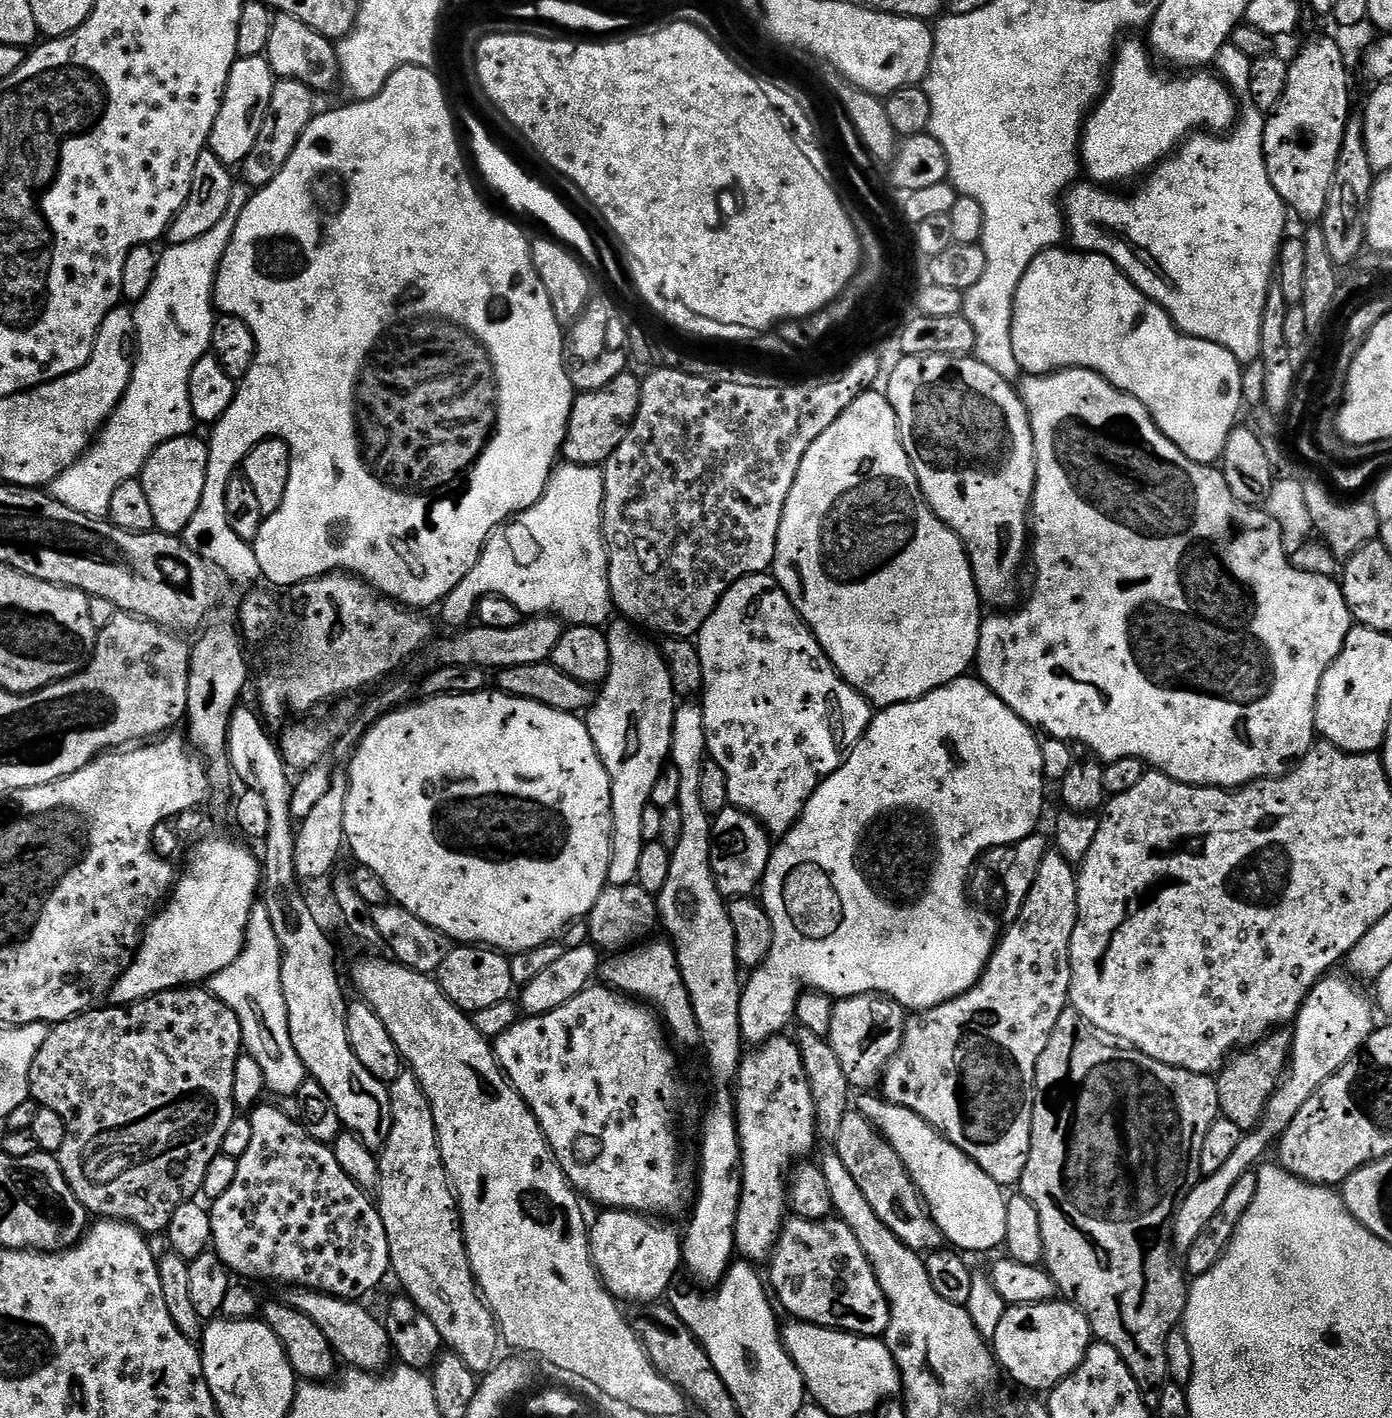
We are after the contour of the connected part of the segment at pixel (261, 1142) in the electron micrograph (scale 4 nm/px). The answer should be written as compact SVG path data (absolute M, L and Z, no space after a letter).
M261 1102L251 1109L250 1146L246 1149L246 1154L242 1154L236 1161L236 1173L234 1182L230 1182L230 1190L226 1190L226 1194L222 1194L222 1198L213 1200L210 1204L211 1247L214 1249L216 1257L228 1267L229 1273L236 1275L237 1272L240 1275L237 1277L261 1276L264 1280L277 1280L280 1284L288 1284L287 1286L312 1288L315 1292L325 1292L343 1300L359 1301L364 1298L360 1296L374 1291L383 1282L384 1275L387 1277L390 1272L390 1246L386 1242L386 1226L382 1226L379 1207L374 1203L373 1197L371 1200L368 1197L371 1195L356 1185L354 1178L350 1178L350 1174L346 1174L346 1170L342 1170L342 1166L338 1166L338 1158L334 1158L331 1147L310 1138L310 1134L306 1134L304 1127L291 1115L289 1116L282 1109L275 1108L274 1105L267 1104L267 1102Z

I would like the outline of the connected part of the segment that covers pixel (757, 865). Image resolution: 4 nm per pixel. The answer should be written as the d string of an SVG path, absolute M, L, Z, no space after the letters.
M731 806L721 810L712 820L712 845L710 866L716 888L725 898L748 898L761 887L768 858L773 845L764 825L758 823L749 812Z

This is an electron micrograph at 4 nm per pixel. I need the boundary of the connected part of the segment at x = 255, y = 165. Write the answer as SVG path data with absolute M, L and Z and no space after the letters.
M280 78L273 83L270 106L266 106L266 118L262 118L262 130L258 130L254 147L250 149L250 154L246 154L242 165L242 180L249 189L265 188L271 180L278 178L282 166L286 166L290 154L294 154L294 146L298 146L306 126L317 111L315 98L313 89L297 80Z

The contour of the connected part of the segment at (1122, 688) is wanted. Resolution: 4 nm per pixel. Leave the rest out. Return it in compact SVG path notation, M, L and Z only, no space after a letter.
M1061 368L1061 369L1059 369L1059 370L1057 370L1057 371L1055 371L1055 372L1049 372L1049 373L1048 373L1048 375L1047 375L1047 376L1029 376L1029 375L1025 375L1025 376L1024 376L1024 377L1023 377L1023 379L1021 379L1021 380L1020 380L1020 381L1019 381L1019 384L1018 384L1018 388L1019 388L1019 391L1020 391L1020 392L1021 392L1021 393L1022 393L1022 399L1023 399L1023 401L1024 401L1024 404L1025 404L1025 408L1026 408L1026 410L1027 410L1027 411L1028 411L1028 414L1029 414L1029 422L1030 422L1030 426L1031 426L1031 427L1032 427L1032 430L1033 430L1033 444L1034 444L1034 454L1035 454L1035 455L1036 455L1036 484L1035 484L1035 485L1034 485L1034 486L1033 486L1033 494L1032 494L1032 500L1031 500L1031 503L1030 503L1030 562L1031 562L1031 558L1032 558L1032 564L1033 564L1033 566L1034 566L1034 567L1036 567L1036 581L1034 581L1034 582L1033 582L1033 584L1032 584L1032 593L1030 593L1030 594L1029 594L1029 596L1028 596L1028 601L1026 601L1026 602L1025 602L1025 604L1024 604L1024 605L1022 605L1022 606L1021 606L1021 608L1020 608L1020 609L1018 609L1018 610L1017 610L1017 612L1012 612L1012 611L1014 611L1014 610L1008 610L1008 611L1005 611L1005 612L1004 612L1004 613L1003 613L1003 614L1005 614L1005 616L988 616L988 615L985 615L985 616L984 616L984 617L983 617L983 619L981 619L981 622L980 622L980 637L979 637L979 638L978 638L978 650L977 650L977 651L976 651L976 659L975 659L975 661L974 661L974 668L975 668L975 671L977 671L977 670L978 670L978 671L980 671L980 672L977 672L977 673L978 673L978 679L980 679L980 680L981 680L981 682L983 682L983 684L985 684L985 685L986 685L986 686L987 686L987 688L988 688L988 689L989 689L989 690L990 690L990 691L991 691L991 692L993 692L993 694L994 694L994 695L996 695L996 696L997 696L997 697L998 697L998 698L1002 698L1002 702L1006 702L1006 706L1010 706L1010 710L1014 710L1014 714L1018 714L1018 718L1022 718L1022 719L1023 719L1023 720L1024 720L1024 721L1025 721L1025 722L1026 722L1026 723L1027 723L1027 724L1029 724L1029 726L1030 726L1030 727L1032 727L1032 728L1033 728L1033 730L1035 730L1035 731L1036 731L1036 732L1037 732L1037 733L1039 733L1039 735L1040 735L1040 736L1041 736L1041 737L1044 737L1044 736L1049 736L1049 738L1050 738L1050 739L1052 739L1052 740L1077 740L1077 742L1078 742L1078 743L1080 743L1080 744L1085 744L1085 746L1086 746L1086 747L1088 747L1088 748L1089 748L1089 750L1090 750L1090 751L1092 751L1092 752L1089 752L1089 753L1091 753L1091 755L1092 755L1092 756L1093 756L1093 757L1096 757L1096 758L1099 758L1099 759L1100 759L1100 760L1101 760L1101 761L1104 761L1104 762L1107 762L1107 761L1109 761L1109 760L1121 760L1121 759L1122 759L1122 758L1138 758L1138 759L1139 759L1139 760L1143 760L1143 761L1144 761L1144 763L1145 763L1145 765L1148 765L1148 766L1151 766L1151 767L1152 767L1152 768L1153 768L1153 769L1155 769L1155 771L1158 771L1158 772L1164 772L1164 773L1165 773L1165 774L1166 774L1166 775L1168 775L1168 776L1169 776L1169 777L1170 777L1170 778L1174 778L1174 779L1175 779L1175 780L1177 780L1177 781L1178 781L1178 782L1182 782L1182 783L1183 783L1183 784L1193 784L1193 786L1195 786L1195 787L1196 787L1196 788L1227 788L1227 789L1229 789L1229 790L1231 790L1231 789L1233 789L1233 788L1242 788L1242 787L1244 787L1244 785L1245 785L1245 784L1251 784L1251 783L1252 783L1252 781L1254 781L1254 780L1266 780L1266 779L1269 779L1269 778L1271 778L1271 777L1274 777L1274 776L1282 776L1282 775L1284 775L1284 773L1285 773L1285 772L1287 772L1287 771L1289 771L1289 769L1291 769L1291 768L1292 768L1292 767L1293 767L1293 765L1295 765L1295 764L1296 764L1296 763L1297 763L1297 762L1299 762L1299 761L1300 761L1300 760L1301 760L1301 758L1303 758L1303 757L1304 757L1304 756L1305 756L1305 754L1306 754L1306 753L1308 753L1308 751L1310 751L1310 749L1312 749L1312 746L1313 746L1313 743L1314 743L1314 741L1315 741L1315 740L1316 740L1316 739L1317 739L1317 736L1318 736L1318 733L1317 733L1317 731L1316 731L1316 699L1317 699L1317 698L1318 698L1318 686L1319 686L1319 685L1320 685L1320 679L1321 679L1321 678L1322 678L1322 674L1326 674L1326 670L1327 670L1327 669L1328 669L1328 668L1329 668L1329 667L1330 667L1330 666L1331 666L1331 664L1332 664L1332 663L1333 663L1333 662L1334 662L1334 658L1338 658L1338 654L1339 654L1339 653L1340 653L1340 651L1341 651L1341 650L1342 650L1342 646L1343 646L1343 645L1344 645L1344 643L1345 643L1345 642L1346 642L1346 638L1347 638L1347 637L1348 637L1348 635L1349 635L1349 634L1350 634L1350 630L1351 630L1351 629L1352 629L1352 628L1353 628L1353 627L1354 627L1354 621L1353 621L1353 618L1352 618L1352 615L1351 615L1351 614L1350 614L1350 610L1349 610L1349 609L1348 609L1348 607L1347 607L1347 606L1346 606L1346 598L1345 598L1345 597L1344 597L1344 592L1343 592L1343 590L1341 590L1341 588L1340 588L1340 586L1339 586L1339 583L1337 583L1337 581L1336 581L1336 580L1335 580L1335 579L1333 579L1333 577L1331 577L1331 576L1319 576L1319 575L1318 575L1318 574L1314 574L1314 573L1313 573L1313 572L1307 572L1307 571L1306 571L1306 570L1298 570L1298 569L1297 569L1297 568L1295 568L1295 566L1293 566L1293 564L1292 564L1292 561L1291 561L1291 559L1290 559L1290 555L1288 555L1288 554L1287 554L1287 553L1286 553L1286 552L1285 552L1285 551L1284 551L1284 549L1283 549L1283 548L1282 548L1282 540L1283 540L1283 538L1282 538L1282 530L1280 530L1280 529L1279 529L1279 526L1278 526L1278 522L1276 522L1276 521L1275 521L1275 520L1274 520L1274 518L1272 518L1272 517L1271 517L1271 515L1270 515L1270 513L1269 513L1269 512L1268 512L1268 511L1265 511L1265 509L1264 509L1264 508L1263 508L1263 507L1260 507L1260 506L1253 506L1253 505L1250 505L1250 504L1240 504L1240 503L1239 503L1239 502L1238 502L1238 500L1237 500L1237 499L1236 499L1236 498L1234 498L1234 494L1230 494L1230 486L1226 486L1226 478L1225 478L1225 477L1224 477L1224 473L1223 473L1223 471L1221 471L1221 469L1220 469L1220 468L1219 468L1219 467L1216 467L1216 466L1213 466L1213 465L1211 465L1211 464L1199 464L1199 463L1198 463L1198 462L1194 462L1194 461L1193 461L1193 460L1191 460L1191 459L1190 459L1190 458L1186 458L1186 454L1182 454L1182 450L1178 450L1178 446L1177 446L1177 445L1176 445L1176 444L1175 444L1175 443L1174 443L1174 442L1170 442L1170 438L1166 438L1166 437L1165 437L1165 436L1163 436L1163 434L1162 434L1162 433L1161 433L1161 432L1160 432L1160 427L1159 427L1159 426L1157 426L1157 424L1156 424L1156 423L1154 423L1154 422L1153 422L1153 420L1152 420L1152 416L1151 416L1151 415L1150 415L1150 414L1149 414L1149 413L1148 413L1148 411L1147 411L1147 410L1146 410L1146 406L1142 406L1142 402L1138 402L1138 401L1137 401L1137 400L1135 400L1135 399L1134 399L1134 397L1132 397L1132 396L1131 396L1131 395L1130 395L1130 394L1126 394L1126 393L1125 393L1125 392L1119 392L1119 390L1118 390L1118 389L1116 389L1116 388L1114 388L1114 387L1112 387L1112 383L1111 383L1111 382L1110 382L1110 381L1109 381L1109 380L1106 380L1106 379L1104 379L1104 377L1103 377L1103 376L1100 376L1100 375L1098 375L1098 374L1097 374L1097 372L1091 372L1091 371L1090 371L1090 370L1089 370L1089 368Z

